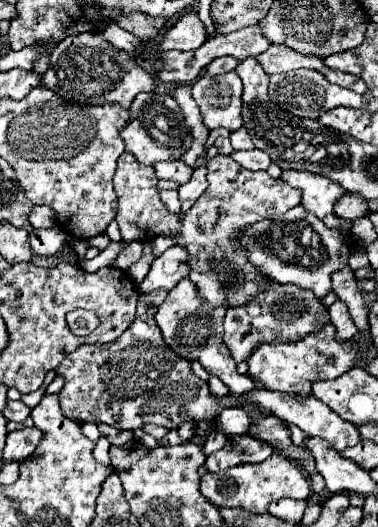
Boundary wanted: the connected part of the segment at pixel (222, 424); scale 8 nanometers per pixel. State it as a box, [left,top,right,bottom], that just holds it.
[216,408,250,436]

